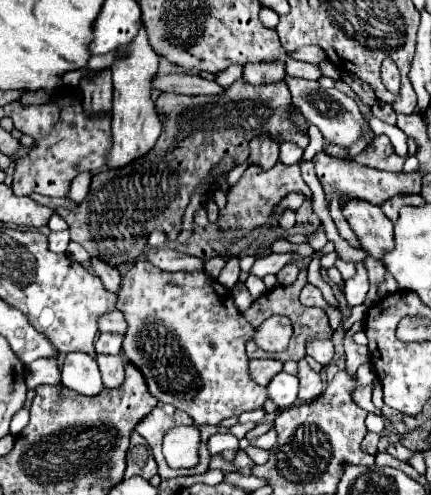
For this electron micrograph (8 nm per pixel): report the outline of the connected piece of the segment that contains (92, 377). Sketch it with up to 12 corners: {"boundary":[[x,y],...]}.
{"boundary":[[65,356],[61,382],[83,396],[105,388],[97,362]]}

